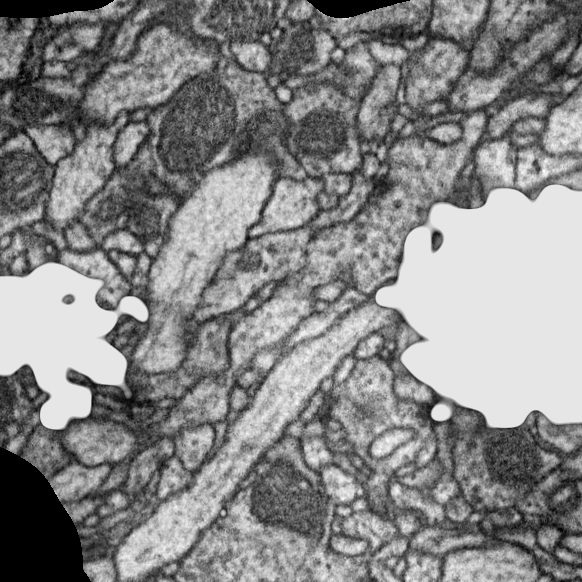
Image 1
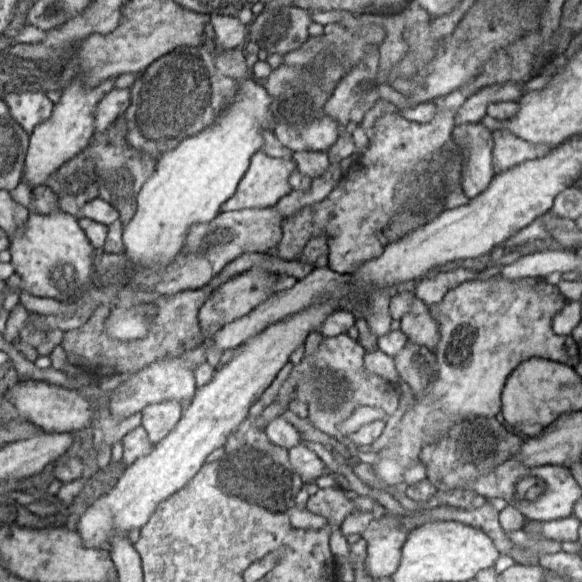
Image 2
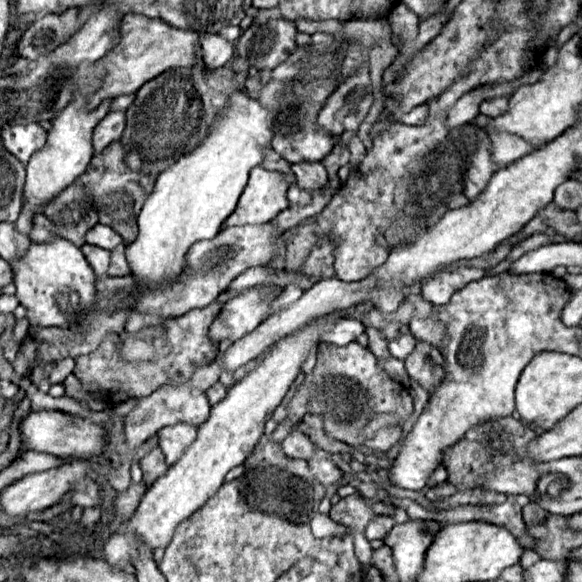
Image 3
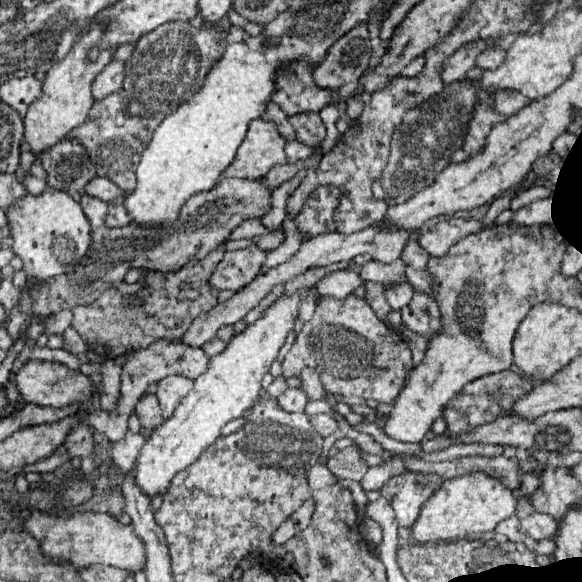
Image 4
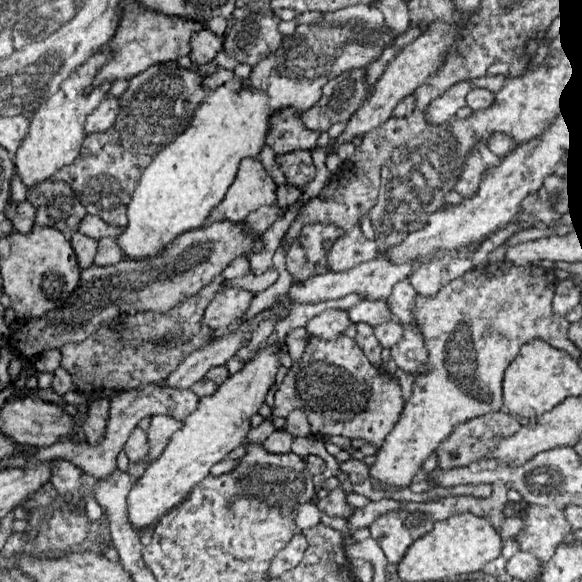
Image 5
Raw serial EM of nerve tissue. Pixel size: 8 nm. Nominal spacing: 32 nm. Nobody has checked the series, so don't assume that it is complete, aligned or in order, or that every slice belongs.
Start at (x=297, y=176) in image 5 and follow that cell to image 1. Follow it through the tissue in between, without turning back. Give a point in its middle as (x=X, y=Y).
(x=338, y=184)

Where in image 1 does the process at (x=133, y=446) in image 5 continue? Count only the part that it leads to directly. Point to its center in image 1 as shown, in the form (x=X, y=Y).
(x=175, y=479)

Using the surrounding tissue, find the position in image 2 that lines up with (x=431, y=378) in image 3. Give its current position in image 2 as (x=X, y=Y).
(x=418, y=375)

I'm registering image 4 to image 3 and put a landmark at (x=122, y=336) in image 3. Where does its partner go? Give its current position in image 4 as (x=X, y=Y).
(x=120, y=288)

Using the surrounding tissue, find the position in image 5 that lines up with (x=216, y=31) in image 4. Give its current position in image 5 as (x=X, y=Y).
(x=207, y=70)

